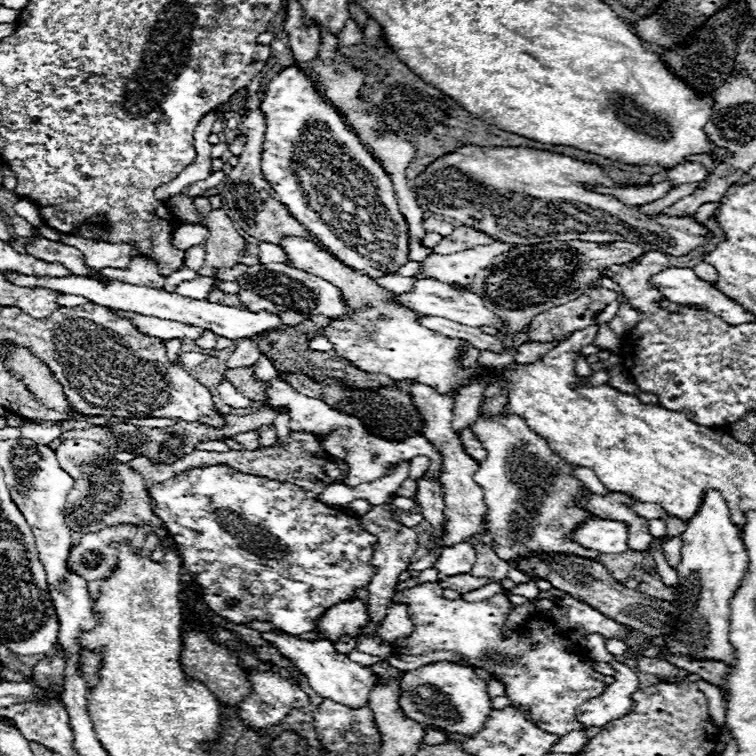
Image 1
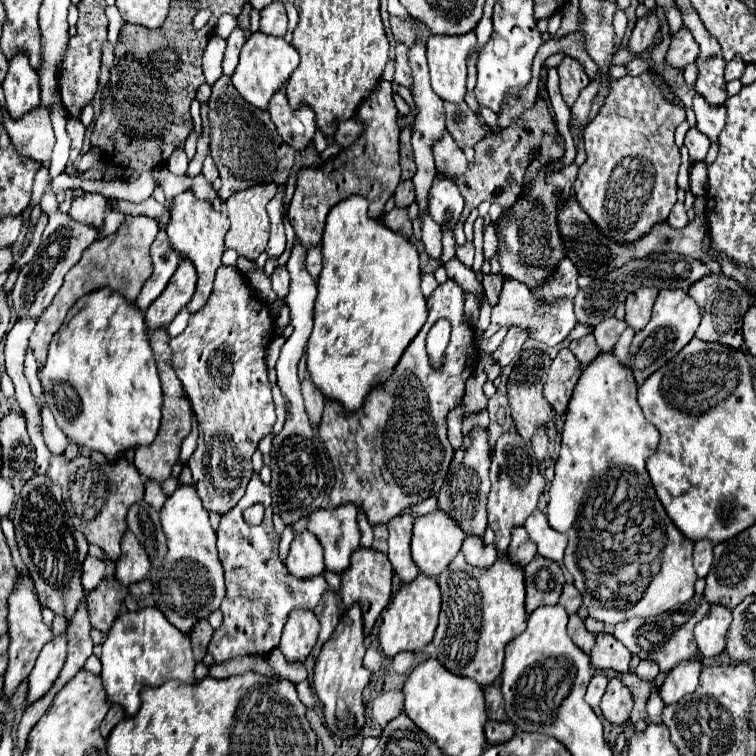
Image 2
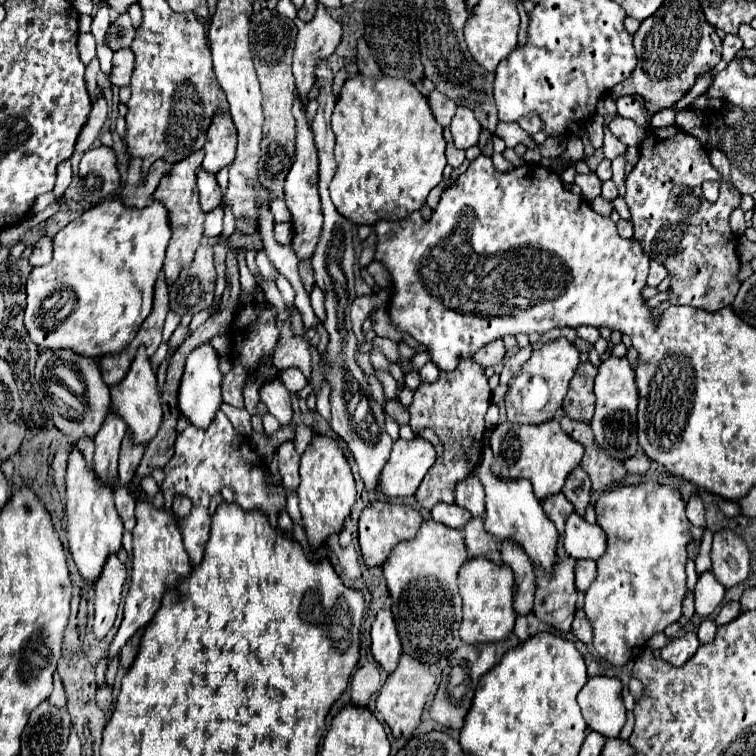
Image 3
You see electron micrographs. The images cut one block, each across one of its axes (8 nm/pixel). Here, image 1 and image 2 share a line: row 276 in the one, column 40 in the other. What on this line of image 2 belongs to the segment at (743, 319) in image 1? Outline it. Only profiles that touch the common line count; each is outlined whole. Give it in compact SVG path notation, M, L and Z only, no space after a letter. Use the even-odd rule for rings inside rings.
M62 634L62 636L56 636L54 640L50 640L42 648L42 652L28 676L26 708L30 704L34 704L36 700L40 700L56 682L56 678L64 666L64 660L66 660L66 646L68 646L66 634Z

